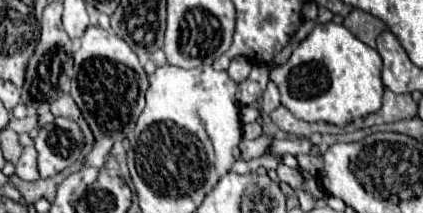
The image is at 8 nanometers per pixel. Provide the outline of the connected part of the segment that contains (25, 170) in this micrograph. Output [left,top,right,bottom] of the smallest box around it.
[16,147,40,181]

